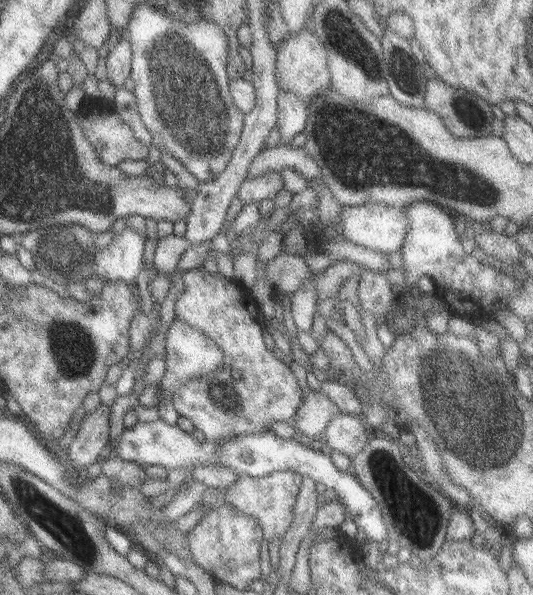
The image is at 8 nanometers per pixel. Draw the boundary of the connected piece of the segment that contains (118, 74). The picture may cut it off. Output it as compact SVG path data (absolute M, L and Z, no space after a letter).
M125 37L118 38L117 43L107 53L102 53L106 66L106 80L118 89L130 78L130 44Z

